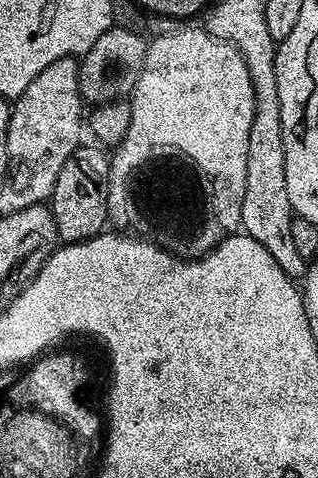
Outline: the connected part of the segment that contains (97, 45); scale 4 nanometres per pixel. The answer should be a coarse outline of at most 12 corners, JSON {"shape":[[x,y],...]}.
{"shape":[[109,29],[79,61],[82,102],[128,98],[146,38]]}

